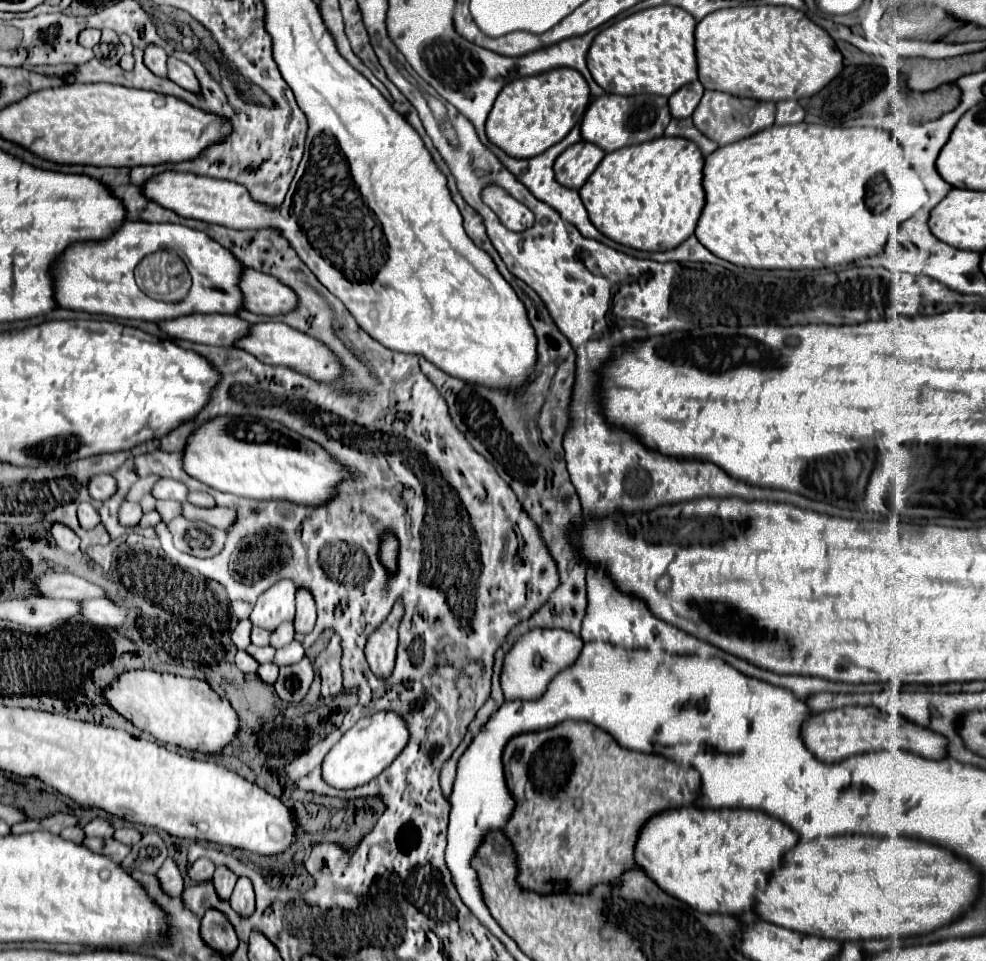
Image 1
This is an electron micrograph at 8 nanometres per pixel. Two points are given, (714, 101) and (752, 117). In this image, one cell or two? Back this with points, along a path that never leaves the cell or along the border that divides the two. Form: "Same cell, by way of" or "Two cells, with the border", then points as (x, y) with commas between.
Same cell, by way of (721, 114)

